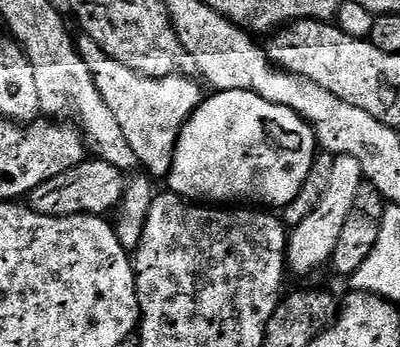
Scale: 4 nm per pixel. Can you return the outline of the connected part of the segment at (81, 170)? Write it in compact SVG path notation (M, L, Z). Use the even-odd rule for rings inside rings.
M90 157L85 163L68 169L68 173L60 173L60 177L52 177L52 181L44 181L44 185L31 191L28 196L28 205L36 213L44 213L52 217L105 216L121 204L122 196L126 193L127 182L127 176L119 167L108 165L108 161L103 159Z

